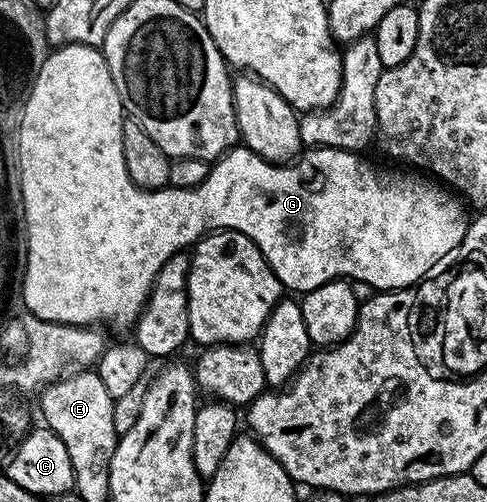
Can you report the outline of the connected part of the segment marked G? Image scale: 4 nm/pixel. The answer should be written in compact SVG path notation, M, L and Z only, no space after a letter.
M73 44L60 46L48 53L45 64L41 64L41 72L37 72L37 80L25 104L19 133L19 167L21 168L19 187L23 193L21 199L23 214L27 217L27 271L23 274L23 302L27 305L24 307L41 320L60 322L66 326L89 327L103 324L99 322L108 322L119 330L130 331L144 313L147 297L151 295L153 288L153 280L157 272L161 272L161 264L165 264L169 256L182 254L188 248L194 247L195 243L204 237L205 232L228 229L230 222L227 221L230 218L243 218L241 223L243 234L257 244L257 248L273 268L277 280L288 291L299 290L298 292L306 292L336 280L365 280L365 284L369 284L376 292L405 290L422 282L436 267L443 264L438 262L445 261L447 257L450 259L465 240L469 214L463 211L464 203L446 185L440 184L434 177L423 172L408 172L406 169L403 169L404 171L378 170L363 159L362 153L353 150L334 150L328 146L311 148L300 153L293 164L276 164L265 161L246 146L239 144L228 150L212 165L209 176L203 183L197 184L197 188L142 190L137 184L133 184L133 180L129 180L129 172L125 172L125 156L121 152L121 128L124 117L123 101L117 92L117 84L113 84L113 76L109 72L109 64L105 60L102 49Z

